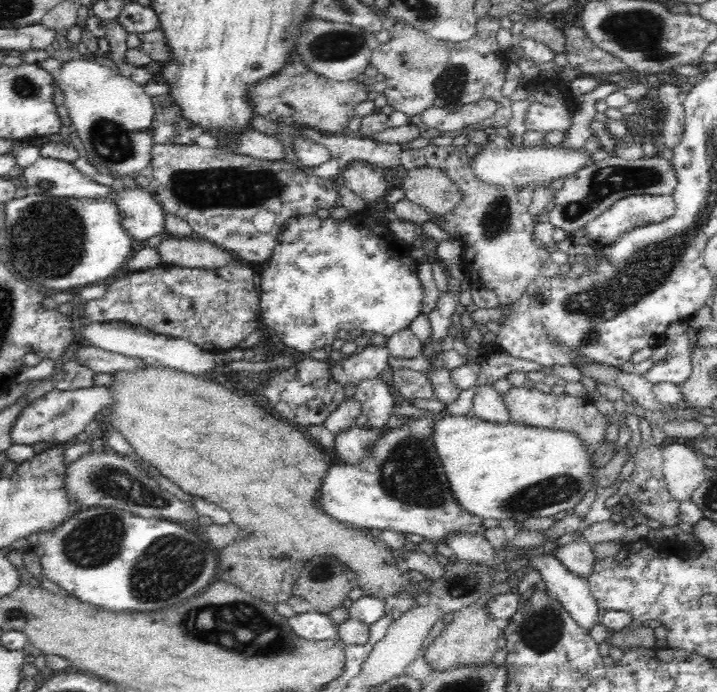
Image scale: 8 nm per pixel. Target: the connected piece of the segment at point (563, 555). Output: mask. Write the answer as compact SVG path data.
M576 540L572 544L566 544L558 550L556 558L572 572L572 574L578 574L580 578L586 578L590 576L592 572L592 566L598 558L594 558L594 552L592 552L592 546L586 544L584 540Z

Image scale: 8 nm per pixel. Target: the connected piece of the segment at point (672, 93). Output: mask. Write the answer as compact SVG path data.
M662 84L658 88L658 94L666 108L666 124L658 134L662 138L662 146L674 150L684 134L684 124L686 124L684 122L686 110L684 110L684 102L682 102L684 96L678 92L678 86L672 86L672 84Z

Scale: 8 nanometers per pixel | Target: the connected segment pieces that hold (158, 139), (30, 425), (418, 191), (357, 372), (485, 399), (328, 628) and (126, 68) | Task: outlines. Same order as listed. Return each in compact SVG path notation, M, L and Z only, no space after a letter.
M170 94L154 96L154 122L152 136L156 144L186 144L194 146L196 138L202 136L202 128L198 124L188 124L184 120L180 106L172 100Z
M92 386L82 390L52 390L46 396L34 400L16 418L12 426L12 444L32 446L36 442L46 442L48 446L70 446L70 440L78 436L90 424L98 412L110 408L114 402L108 386Z
M440 168L410 170L402 180L402 190L408 202L422 206L436 218L456 210L464 198L460 186Z
M370 344L348 358L342 358L338 362L332 360L330 378L332 378L332 382L342 384L344 388L348 384L358 386L362 380L378 380L382 376L382 372L390 366L388 356L390 356L388 346L378 348L378 346Z
M490 384L476 390L472 412L474 418L482 418L486 422L512 422L510 412L504 404L504 396L500 396Z
M304 612L298 616L288 618L292 632L308 642L324 642L324 640L338 640L338 626L336 622L320 612Z
M112 20L112 24L110 24L106 30L108 30L108 32L106 32L106 40L110 42L108 58L116 62L118 74L120 74L120 76L126 76L126 78L130 78L130 80L134 80L134 82L140 84L140 86L144 86L146 82L150 82L152 76L144 74L138 66L132 66L132 64L126 62L126 52L130 50L130 48L126 46L128 36L130 36L128 30L126 30L124 26L120 26L118 20Z

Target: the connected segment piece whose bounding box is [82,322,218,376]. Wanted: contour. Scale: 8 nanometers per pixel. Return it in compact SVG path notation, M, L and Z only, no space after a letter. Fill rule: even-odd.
M92 322L82 328L82 336L92 346L108 350L108 352L118 352L118 354L124 354L130 358L154 358L166 370L178 370L178 372L192 374L192 376L206 376L208 372L214 372L218 368L216 352L202 350L184 338L170 338L170 336L156 334L148 328L132 326L126 322Z

